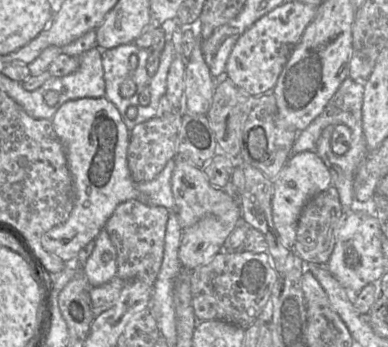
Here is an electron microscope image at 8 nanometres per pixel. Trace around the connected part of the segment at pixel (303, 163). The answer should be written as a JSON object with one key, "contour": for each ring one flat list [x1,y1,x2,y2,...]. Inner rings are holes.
{"contour":[[303,151,292,154,275,179,273,179,274,194,272,198,272,217,281,243,290,250,296,240,297,225,300,213,305,204,316,194,332,185,328,167,314,151]]}

